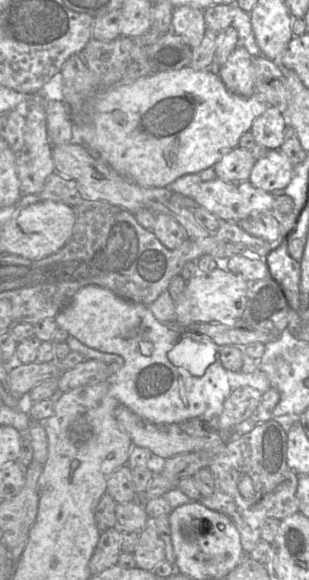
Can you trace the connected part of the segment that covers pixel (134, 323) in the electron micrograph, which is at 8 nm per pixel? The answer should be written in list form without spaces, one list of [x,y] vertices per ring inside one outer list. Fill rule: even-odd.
[[[94,284],[82,287],[76,292],[72,300],[54,317],[54,320],[60,329],[67,331],[86,346],[101,352],[117,354],[124,359],[124,366],[108,380],[109,392],[119,404],[129,407],[136,414],[150,422],[177,423],[197,417],[219,417],[227,397],[232,392],[227,375],[228,371],[218,358],[219,346],[209,337],[194,331],[171,331],[154,317],[148,306],[121,298],[106,288]]]

